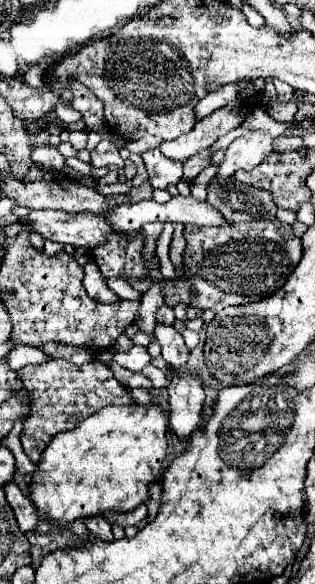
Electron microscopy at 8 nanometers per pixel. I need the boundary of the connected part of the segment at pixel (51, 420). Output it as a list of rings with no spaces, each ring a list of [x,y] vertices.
[[[49,359],[41,365],[29,365],[19,373],[25,389],[33,395],[31,415],[23,423],[21,433],[21,445],[33,463],[39,463],[41,453],[57,433],[75,427],[77,423],[107,405],[133,403],[129,391],[113,377],[113,371],[99,361],[73,365],[65,359]]]

